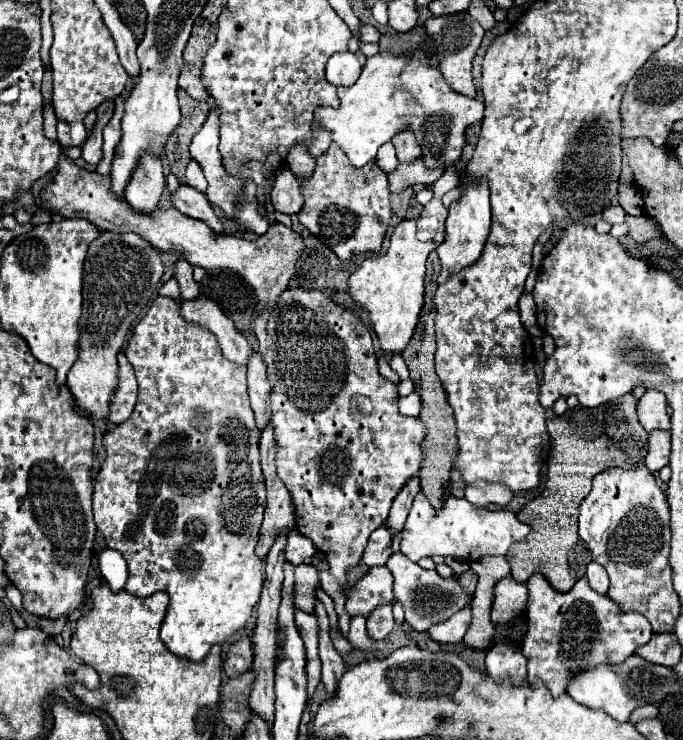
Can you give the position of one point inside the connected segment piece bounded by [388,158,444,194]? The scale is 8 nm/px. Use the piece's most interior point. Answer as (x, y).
(403, 176)

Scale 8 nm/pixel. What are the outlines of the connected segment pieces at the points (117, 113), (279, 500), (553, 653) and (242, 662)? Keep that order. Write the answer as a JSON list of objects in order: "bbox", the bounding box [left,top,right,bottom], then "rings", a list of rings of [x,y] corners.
[{"bbox":[96,96,124,174],"rings":[[[118,96],[116,100],[116,108],[114,108],[114,116],[110,118],[110,122],[104,126],[104,158],[102,162],[96,166],[96,170],[102,174],[108,174],[110,172],[110,162],[112,162],[112,156],[114,156],[114,146],[120,142],[120,120],[122,120],[122,106],[124,106],[124,100]]]},{"bbox":[256,426,294,558],"rings":[[[268,426],[262,432],[260,438],[260,466],[264,474],[264,484],[266,484],[266,512],[264,512],[264,522],[260,530],[260,540],[256,546],[256,554],[264,558],[268,550],[272,548],[274,540],[294,528],[294,506],[292,498],[286,490],[286,486],[280,482],[274,466],[274,434],[272,426]]]},{"bbox":[522,574,652,696],"rings":[[[534,574],[528,582],[528,608],[526,608],[526,636],[522,640],[522,654],[528,662],[528,680],[536,682],[538,678],[548,686],[552,696],[566,692],[566,682],[572,674],[596,666],[596,664],[622,664],[636,648],[646,644],[652,638],[650,622],[638,612],[624,612],[612,598],[598,594],[590,588],[588,578],[580,578],[568,594],[556,592],[542,574]]]},{"bbox":[224,636,254,678],"rings":[[[246,636],[236,640],[226,652],[226,660],[224,660],[226,676],[234,678],[238,674],[244,674],[250,668],[252,660],[254,660],[254,656],[252,656],[252,642]]]}]

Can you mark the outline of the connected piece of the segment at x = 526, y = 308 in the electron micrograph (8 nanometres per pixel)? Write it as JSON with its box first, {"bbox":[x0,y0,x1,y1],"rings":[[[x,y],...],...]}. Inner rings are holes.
{"bbox":[518,292,542,338],"rings":[[[524,292],[522,298],[520,298],[520,302],[518,302],[518,308],[520,308],[520,318],[522,318],[524,328],[530,332],[532,338],[540,338],[542,336],[542,330],[536,324],[536,306],[534,306],[532,294]]]}

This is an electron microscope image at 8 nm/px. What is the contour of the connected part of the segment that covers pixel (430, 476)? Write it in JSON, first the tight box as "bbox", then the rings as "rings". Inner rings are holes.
{"bbox":[402,274,456,508],"rings":[[[428,274],[428,282],[426,282],[426,304],[420,316],[420,324],[410,340],[410,344],[404,348],[402,358],[408,364],[410,370],[410,380],[414,382],[414,392],[422,396],[422,416],[420,420],[426,424],[428,428],[428,436],[424,442],[424,454],[426,460],[422,464],[422,470],[418,472],[420,478],[420,486],[422,492],[426,494],[426,498],[430,500],[432,506],[440,508],[446,494],[448,494],[448,486],[450,486],[450,470],[452,470],[452,462],[456,458],[456,422],[454,422],[454,412],[448,404],[446,392],[442,388],[442,382],[438,380],[436,372],[434,372],[434,352],[436,352],[436,334],[434,334],[434,318],[436,318],[436,306],[432,304],[432,294],[436,290],[436,282],[434,282],[434,274]]]}

